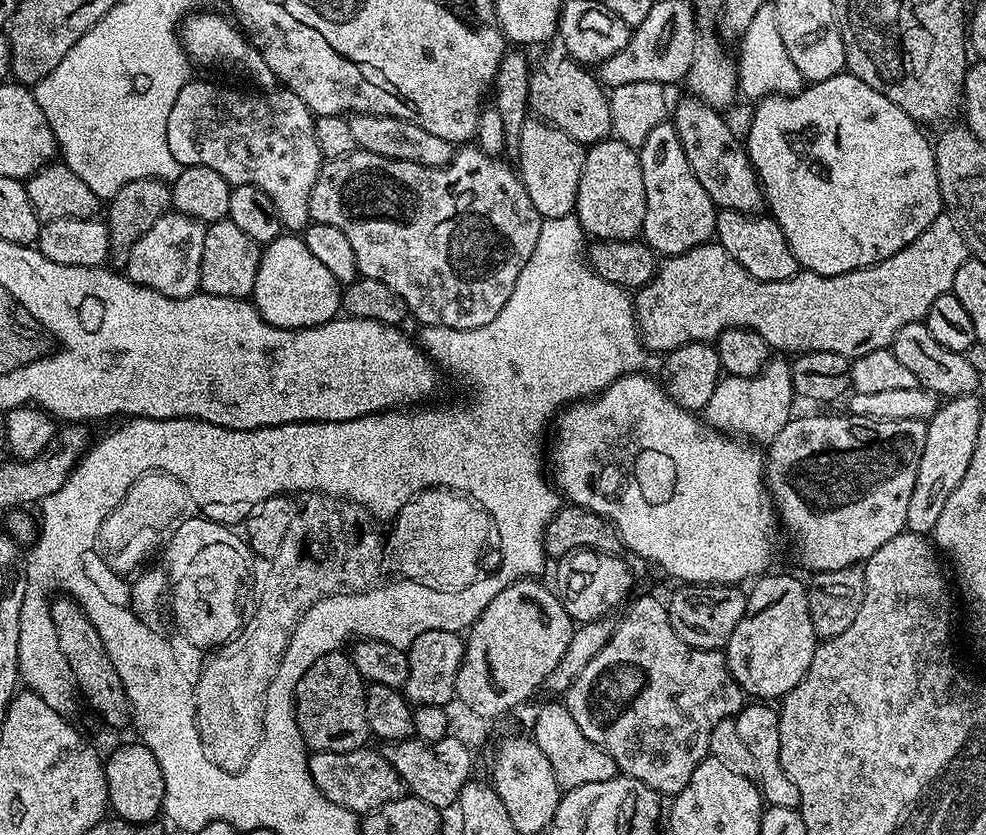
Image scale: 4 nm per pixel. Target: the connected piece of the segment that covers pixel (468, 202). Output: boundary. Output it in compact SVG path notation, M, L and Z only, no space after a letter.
M464 146L453 151L452 161L441 168L418 166L414 162L398 162L382 158L378 154L357 150L349 156L321 163L314 190L310 190L310 221L326 222L326 226L335 226L337 230L342 230L342 234L346 234L346 239L354 249L354 262L358 262L359 275L386 282L386 286L390 286L390 290L394 290L394 294L398 294L398 298L406 302L413 321L421 320L419 323L424 326L450 326L454 330L474 330L498 318L502 306L510 302L510 294L514 294L514 282L518 282L522 266L530 262L530 254L534 254L534 246L538 246L538 234L542 231L542 217L538 210L534 210L534 202L530 202L530 194L526 194L526 186L520 181L519 171L511 163L503 164L502 161L504 160L495 156L487 156L478 146Z

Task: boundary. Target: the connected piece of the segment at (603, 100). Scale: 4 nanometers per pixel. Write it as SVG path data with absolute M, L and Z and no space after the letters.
M571 58L556 60L553 64L544 64L533 71L529 78L529 109L539 119L549 123L553 128L562 130L585 146L591 146L600 140L609 139L612 131L608 92L587 67L576 63Z

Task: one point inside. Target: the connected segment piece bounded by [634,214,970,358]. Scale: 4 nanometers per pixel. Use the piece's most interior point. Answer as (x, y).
(694, 297)

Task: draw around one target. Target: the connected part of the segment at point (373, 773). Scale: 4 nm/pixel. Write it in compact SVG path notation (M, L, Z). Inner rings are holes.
M365 746L349 752L312 752L308 757L308 769L310 778L314 778L314 786L318 786L318 790L327 800L357 814L375 812L386 802L400 799L406 792L398 770L392 768L392 763L386 759L383 751L376 749L375 752L372 746Z

